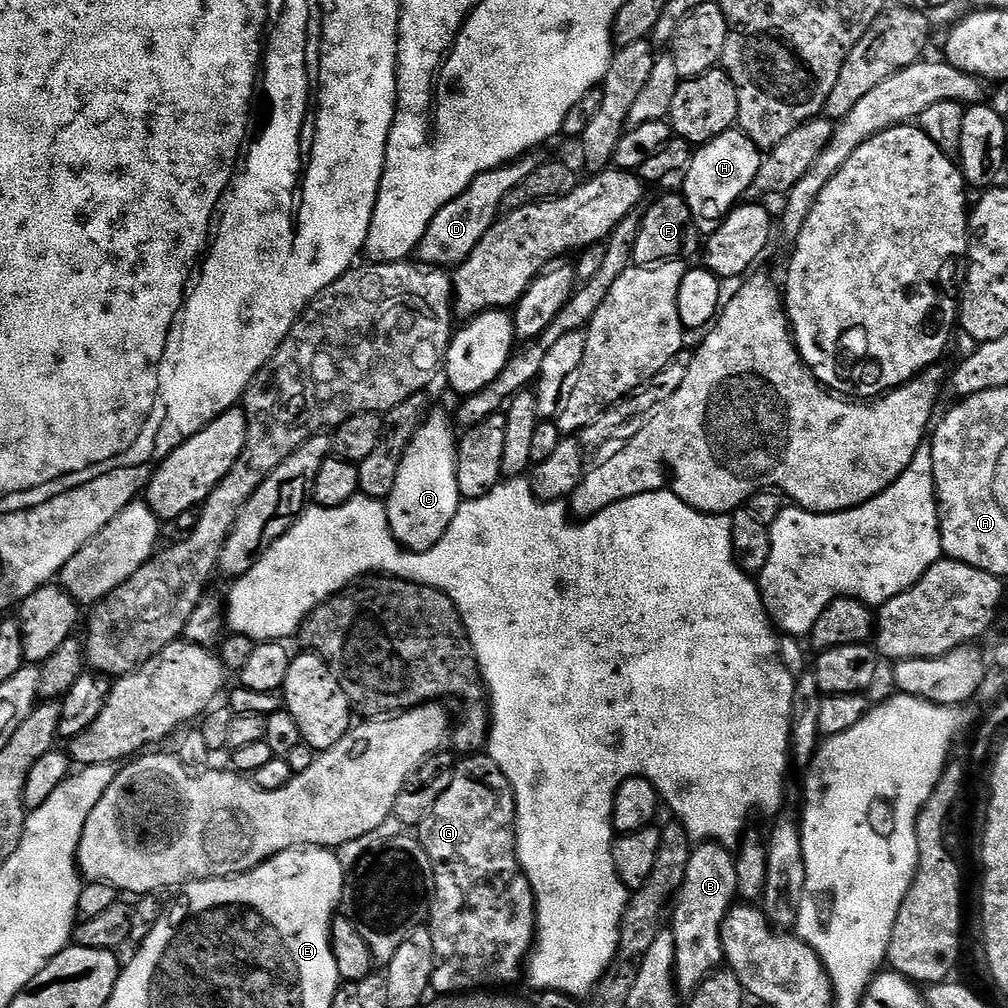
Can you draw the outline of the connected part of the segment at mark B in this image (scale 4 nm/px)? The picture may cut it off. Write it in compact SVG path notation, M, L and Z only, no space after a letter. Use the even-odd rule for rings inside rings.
M700 842L692 848L692 857L686 866L686 878L676 893L674 907L670 912L670 931L676 946L676 986L681 993L691 994L697 986L711 976L725 963L722 950L722 922L726 914L737 903L738 876L735 873L736 862L733 853L723 844Z

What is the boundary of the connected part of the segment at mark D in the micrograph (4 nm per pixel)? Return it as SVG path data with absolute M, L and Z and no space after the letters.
M525 154L510 164L478 174L478 178L474 178L474 182L470 182L470 186L466 186L466 190L458 194L458 198L454 198L446 206L442 206L438 214L434 214L426 234L420 239L419 263L452 270L463 260L470 258L474 246L478 246L478 242L482 242L484 235L496 224L506 194L510 194L514 186L528 180L530 174L534 174L534 170L541 163L541 157L536 157L536 154Z

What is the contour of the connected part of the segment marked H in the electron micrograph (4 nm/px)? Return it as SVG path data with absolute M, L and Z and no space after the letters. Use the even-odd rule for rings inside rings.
M739 130L724 132L708 144L699 145L683 173L682 195L697 221L715 225L748 196L748 188L760 169L761 149Z

